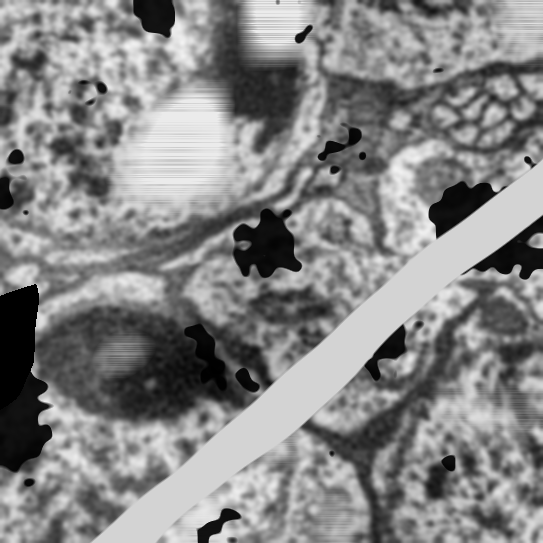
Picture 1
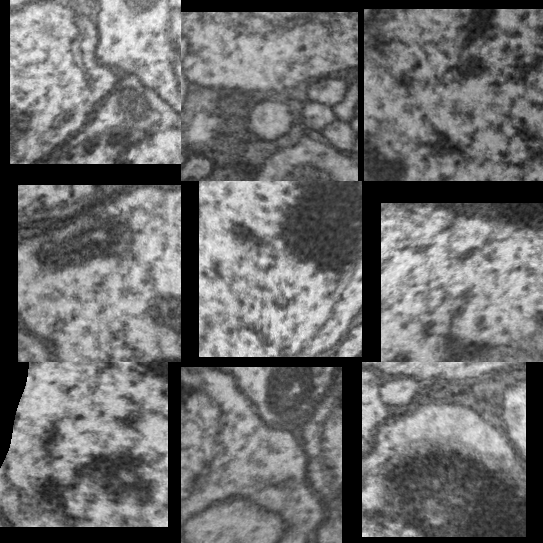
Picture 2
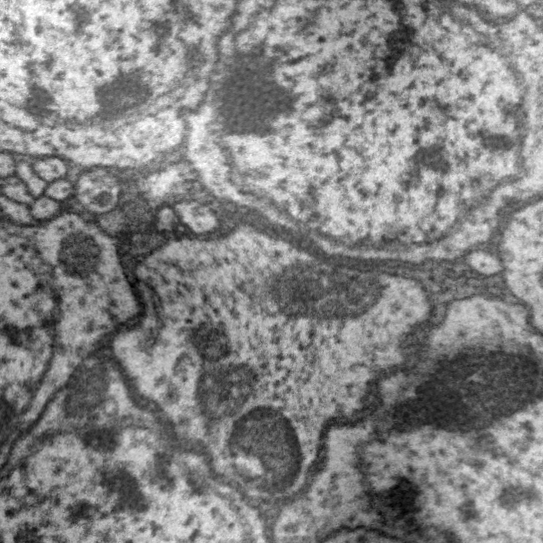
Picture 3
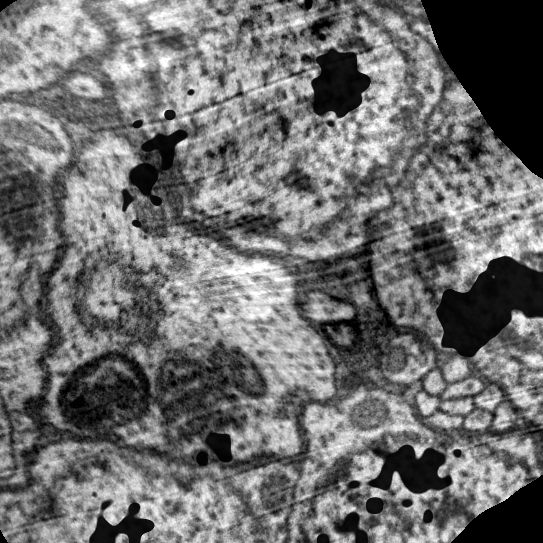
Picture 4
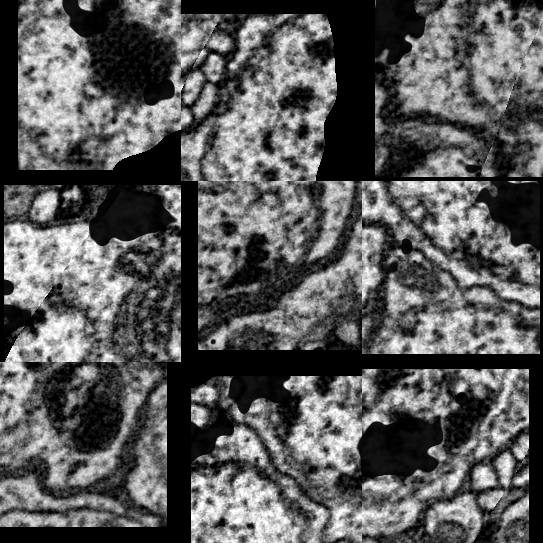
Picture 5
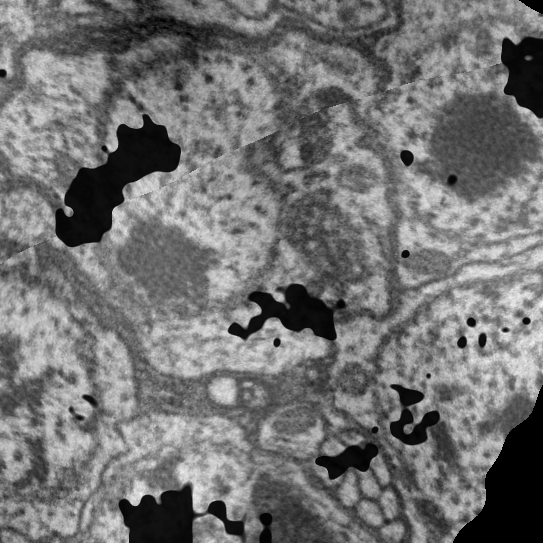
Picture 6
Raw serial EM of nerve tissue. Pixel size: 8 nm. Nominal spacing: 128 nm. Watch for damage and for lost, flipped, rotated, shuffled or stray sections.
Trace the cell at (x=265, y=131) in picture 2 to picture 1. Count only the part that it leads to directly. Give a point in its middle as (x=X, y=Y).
(x=400, y=120)

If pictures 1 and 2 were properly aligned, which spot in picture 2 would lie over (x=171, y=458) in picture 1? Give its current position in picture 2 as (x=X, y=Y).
(x=530, y=257)

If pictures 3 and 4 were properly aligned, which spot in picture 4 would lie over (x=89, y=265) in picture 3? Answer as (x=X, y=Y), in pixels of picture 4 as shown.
(x=357, y=411)

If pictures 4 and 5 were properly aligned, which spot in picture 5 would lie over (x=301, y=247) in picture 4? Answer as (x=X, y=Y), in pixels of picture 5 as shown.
(x=349, y=205)

